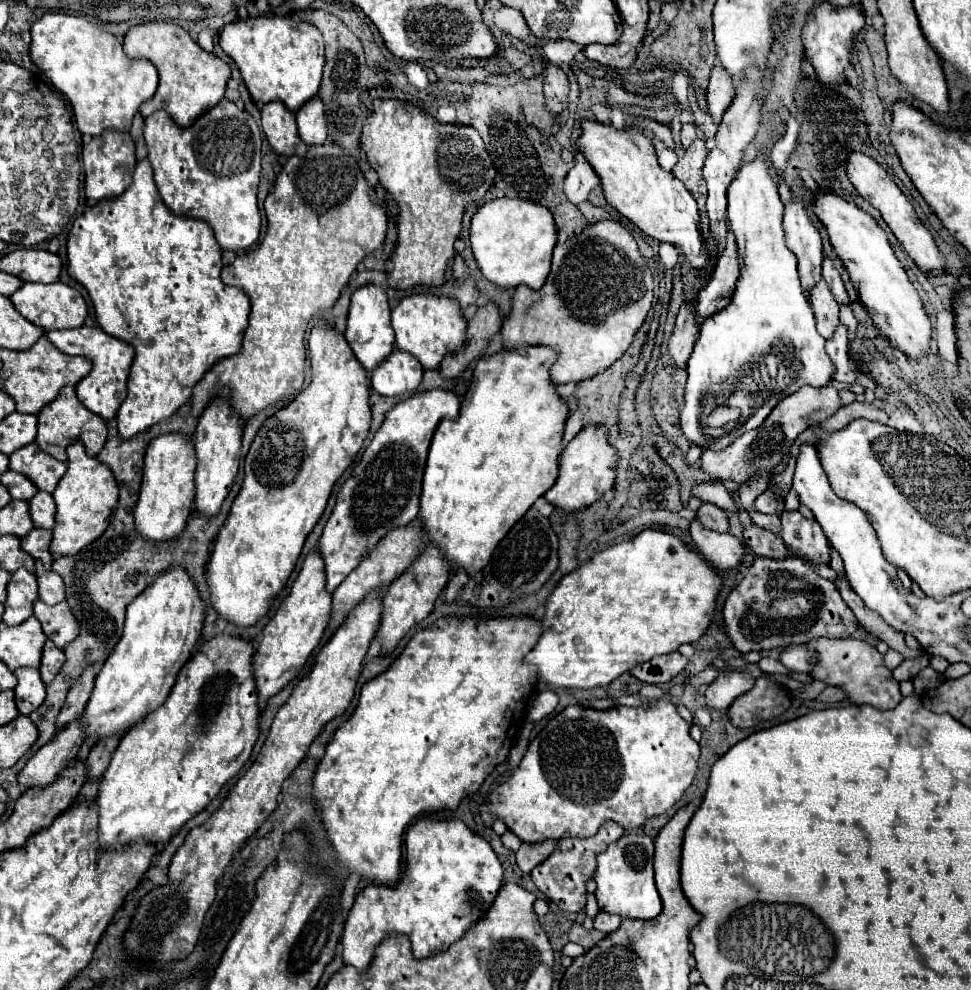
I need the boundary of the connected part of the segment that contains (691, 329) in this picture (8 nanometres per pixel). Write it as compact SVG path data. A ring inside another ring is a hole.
M683 305L677 315L677 323L673 329L673 335L669 339L669 357L675 361L677 369L683 369L691 357L693 345L695 345L695 335L697 331L695 323L695 309L693 305Z

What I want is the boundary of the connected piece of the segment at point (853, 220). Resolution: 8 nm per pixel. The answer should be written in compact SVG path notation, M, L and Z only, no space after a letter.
M825 193L815 201L815 215L827 227L829 241L847 267L851 283L859 293L859 301L871 313L871 321L879 335L891 341L907 357L925 357L931 347L931 319L905 269L895 257L887 233L871 215L831 193Z

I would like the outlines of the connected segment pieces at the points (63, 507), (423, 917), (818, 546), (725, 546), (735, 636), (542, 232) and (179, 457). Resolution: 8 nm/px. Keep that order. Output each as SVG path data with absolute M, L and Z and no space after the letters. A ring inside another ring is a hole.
M77 441L71 443L67 447L67 455L69 455L67 473L61 477L61 481L53 491L53 499L57 503L57 515L55 515L55 527L53 527L51 553L55 557L79 553L85 545L101 537L101 533L109 525L109 517L119 497L119 489L109 467L99 463L95 457L89 457L81 443Z
M431 819L417 821L415 825L409 827L405 845L407 867L399 885L395 889L377 885L365 887L357 895L345 921L345 931L341 937L343 963L355 967L361 973L371 965L375 947L389 935L407 935L415 959L427 959L435 953L447 951L451 943L457 943L467 933L467 929L471 929L477 921L481 921L487 915L491 903L495 901L503 885L503 867L497 855L493 853L491 845L473 831L469 831L463 821L431 821Z
M799 511L781 513L781 537L787 547L815 563L829 563L829 541L817 521L805 519Z
M693 521L689 527L689 535L697 551L703 555L703 559L717 571L727 571L727 569L737 567L737 563L743 557L743 551L745 551L743 543L729 531L717 533Z
M757 557L741 583L729 593L723 621L733 647L743 653L809 643L817 637L851 637L859 625L837 587L797 557Z
M507 197L493 199L493 201L487 201L471 219L471 249L473 249L477 267L487 281L493 281L501 289L515 289L519 285L527 285L533 291L541 289L549 275L555 241L557 241L557 229L555 229L551 211L531 201L507 199Z
M181 433L161 435L151 441L145 453L143 483L137 505L133 509L135 529L149 541L175 539L183 529L193 511L193 471L195 451L187 437Z

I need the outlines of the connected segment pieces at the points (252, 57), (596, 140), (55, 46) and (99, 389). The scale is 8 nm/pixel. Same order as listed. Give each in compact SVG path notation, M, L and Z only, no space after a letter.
M249 17L247 21L235 21L227 25L221 31L219 43L221 43L221 49L239 67L243 83L249 89L259 109L271 101L281 101L289 111L297 113L299 107L305 105L305 101L311 101L317 95L323 65L325 65L325 45L323 45L321 33L311 23L295 21L293 17Z
M583 119L577 149L599 175L605 199L613 209L655 241L679 247L693 269L703 269L707 265L709 253L699 231L697 203L673 173L659 167L653 143L639 129L627 127L615 131L603 123Z
M45 13L31 25L31 61L45 73L73 107L81 135L101 135L103 129L129 131L139 105L157 91L157 69L151 61L129 59L123 43L79 15Z
M77 327L77 329L61 329L61 331L45 331L45 337L63 353L67 355L81 355L91 359L93 369L91 373L85 377L85 383L79 383L77 389L77 397L79 401L93 413L97 413L103 419L113 419L117 415L119 405L125 401L127 397L127 375L129 375L129 367L135 355L135 349L127 343L123 343L117 337L111 337L107 333L103 333L99 327Z

